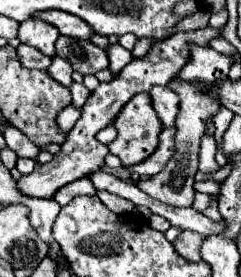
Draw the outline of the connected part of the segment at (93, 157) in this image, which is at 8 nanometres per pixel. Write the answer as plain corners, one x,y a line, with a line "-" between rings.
210,25
196,29
196,31
178,31
170,39
158,41
156,45
152,45
150,51
146,53
146,57
134,59
132,63
128,63
120,71
120,75
116,75
110,83
100,83
98,89
92,91
88,101
84,103
82,117
76,121
74,129
68,133
68,139
64,141
62,151
56,153
50,163
46,163
46,165
38,163
30,175
22,175
18,179
18,189
22,189
22,193
26,193
26,197
52,199
60,187
98,171
104,165
108,147
98,143
94,139
94,135
100,129
108,127
114,121
116,113
120,113
122,105
126,105
134,95
138,95
142,91
150,91
154,85
168,85
176,77
176,73
180,73
182,65
186,65
186,61
190,61
190,43
194,43
198,47
208,47
212,39
220,37
220,33
222,33
222,29
214,29

